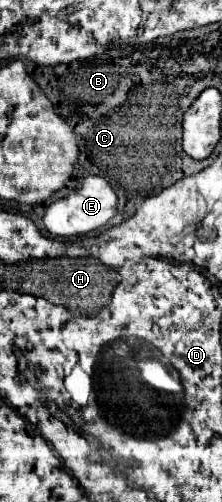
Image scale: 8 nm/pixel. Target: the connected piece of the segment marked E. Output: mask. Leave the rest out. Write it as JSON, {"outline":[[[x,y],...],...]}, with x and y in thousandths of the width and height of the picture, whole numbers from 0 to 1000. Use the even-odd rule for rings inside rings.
{"outline":[[[401,349],[365,361],[356,376],[320,380],[284,396],[257,396],[203,416],[194,444],[203,444],[203,456],[248,472],[329,472],[329,468],[374,468],[482,448],[482,440],[518,424],[527,424],[527,388],[500,376],[500,369],[464,353]]]}

